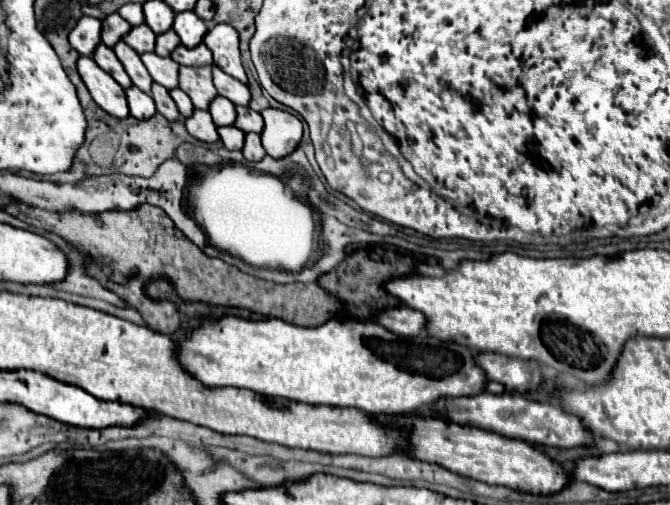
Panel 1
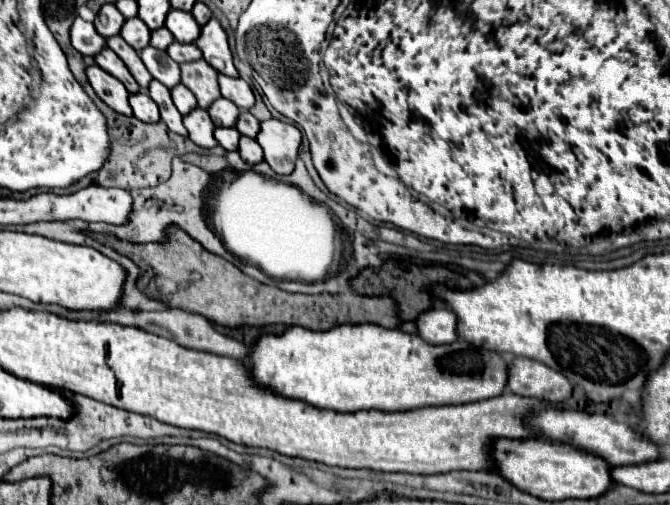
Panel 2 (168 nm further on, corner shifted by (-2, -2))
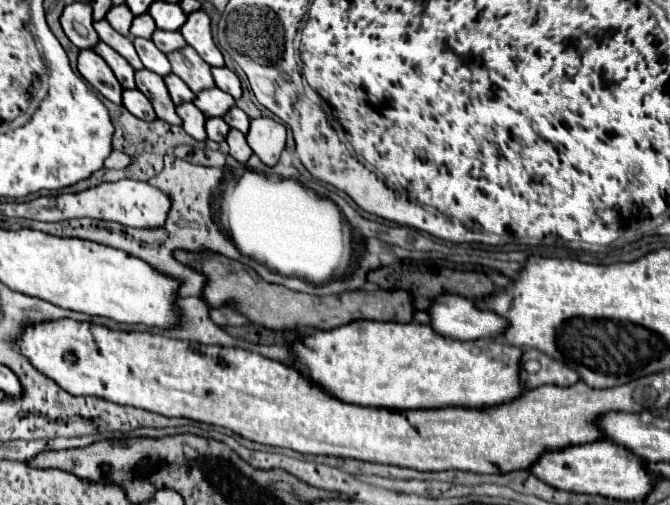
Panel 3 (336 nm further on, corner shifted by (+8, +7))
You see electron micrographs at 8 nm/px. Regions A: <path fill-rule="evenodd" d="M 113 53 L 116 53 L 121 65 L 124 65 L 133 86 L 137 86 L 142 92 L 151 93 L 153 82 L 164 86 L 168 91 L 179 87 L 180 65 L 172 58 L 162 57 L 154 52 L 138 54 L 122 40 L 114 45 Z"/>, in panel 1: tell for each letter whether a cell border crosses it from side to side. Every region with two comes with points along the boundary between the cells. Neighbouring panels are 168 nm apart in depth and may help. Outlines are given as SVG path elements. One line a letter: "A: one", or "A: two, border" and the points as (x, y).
A: two, border (141, 54), (141, 61), (153, 81)

